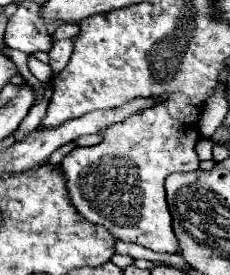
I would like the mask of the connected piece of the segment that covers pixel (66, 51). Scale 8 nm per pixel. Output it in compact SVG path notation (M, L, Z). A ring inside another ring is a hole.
M71 37L71 39L63 39L63 41L55 41L55 43L53 43L53 47L51 47L51 51L49 51L49 57L51 57L49 65L51 65L53 73L59 71L59 69L63 69L63 67L67 65L67 61L69 61L69 57L71 57L71 53L73 53L73 43L75 43L75 39L77 39L77 37Z

